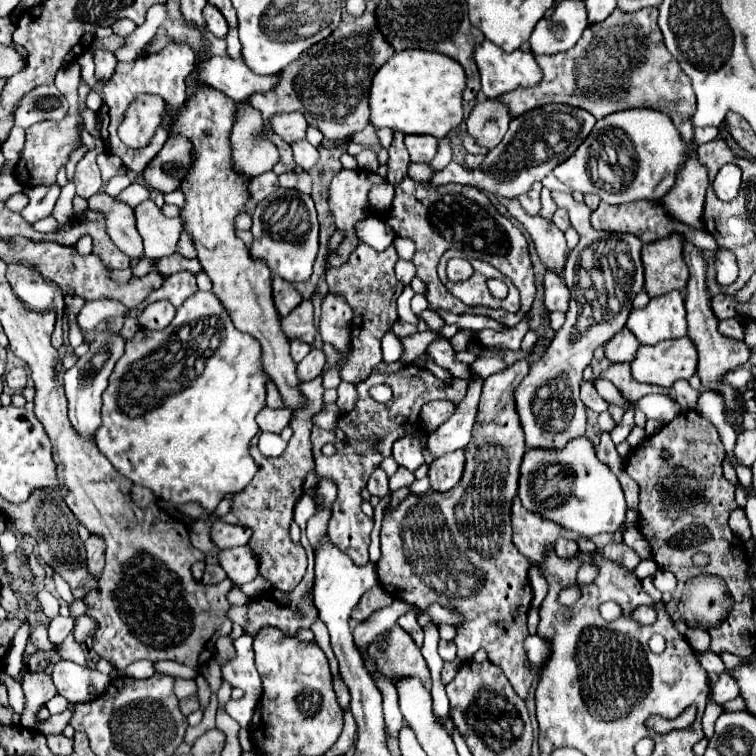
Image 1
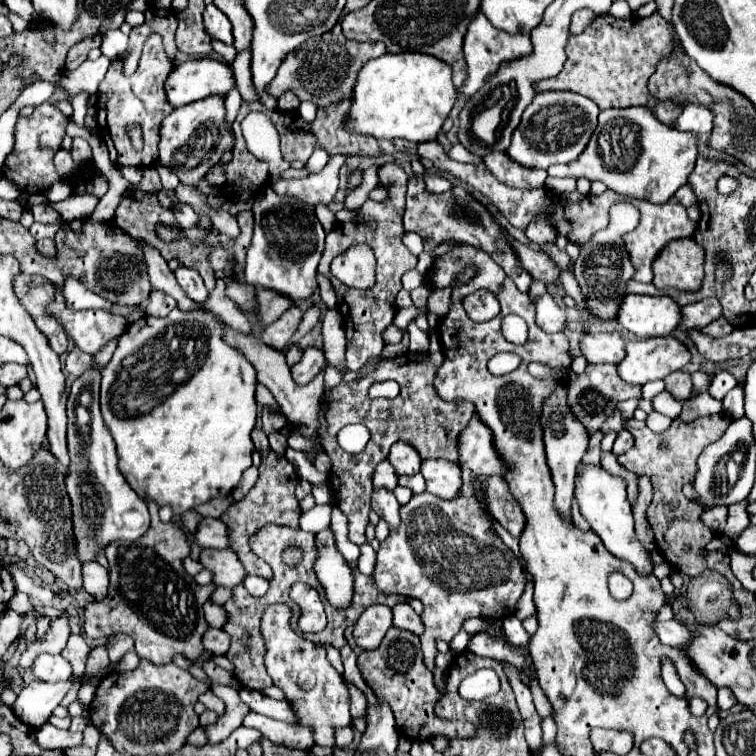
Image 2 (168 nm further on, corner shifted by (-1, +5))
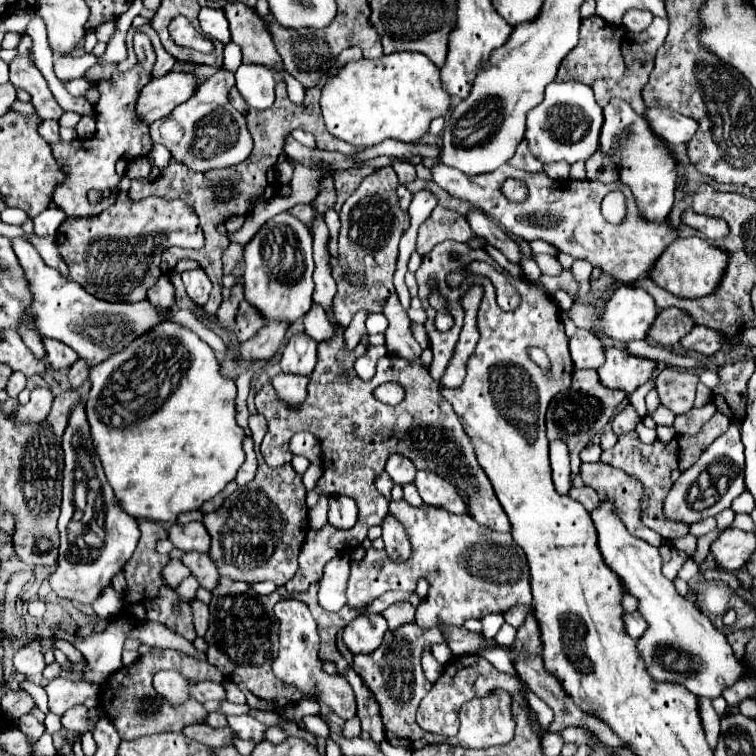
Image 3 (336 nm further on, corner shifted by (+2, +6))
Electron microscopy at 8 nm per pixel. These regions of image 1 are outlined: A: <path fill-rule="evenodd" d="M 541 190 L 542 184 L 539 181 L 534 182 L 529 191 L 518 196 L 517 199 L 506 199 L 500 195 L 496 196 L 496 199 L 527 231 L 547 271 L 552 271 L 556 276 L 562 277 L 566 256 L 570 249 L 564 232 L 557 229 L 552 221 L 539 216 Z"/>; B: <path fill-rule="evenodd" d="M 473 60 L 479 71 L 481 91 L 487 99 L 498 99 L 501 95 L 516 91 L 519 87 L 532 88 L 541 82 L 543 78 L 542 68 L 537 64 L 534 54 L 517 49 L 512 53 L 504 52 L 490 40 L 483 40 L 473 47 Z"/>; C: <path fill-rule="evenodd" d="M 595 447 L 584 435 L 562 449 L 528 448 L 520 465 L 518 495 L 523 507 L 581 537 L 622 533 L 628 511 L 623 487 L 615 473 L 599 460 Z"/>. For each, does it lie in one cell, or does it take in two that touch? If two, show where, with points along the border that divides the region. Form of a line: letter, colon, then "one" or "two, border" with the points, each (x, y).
A: two, border (515, 199), (528, 214), (538, 215)
B: one
C: one

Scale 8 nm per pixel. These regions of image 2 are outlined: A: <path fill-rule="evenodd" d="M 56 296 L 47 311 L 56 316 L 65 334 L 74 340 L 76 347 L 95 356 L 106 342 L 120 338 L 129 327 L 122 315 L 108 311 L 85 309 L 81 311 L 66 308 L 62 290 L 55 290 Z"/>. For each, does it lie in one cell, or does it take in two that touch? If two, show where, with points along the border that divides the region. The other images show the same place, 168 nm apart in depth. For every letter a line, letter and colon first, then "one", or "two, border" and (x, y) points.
A: one

